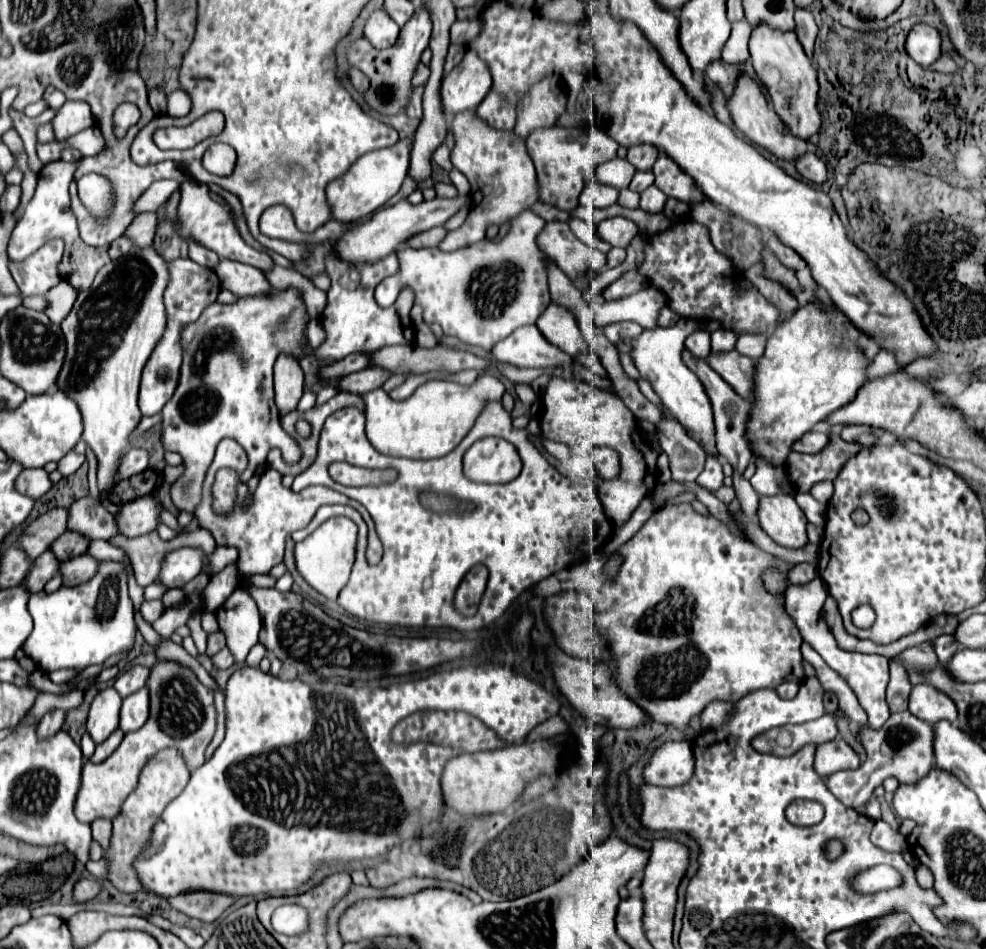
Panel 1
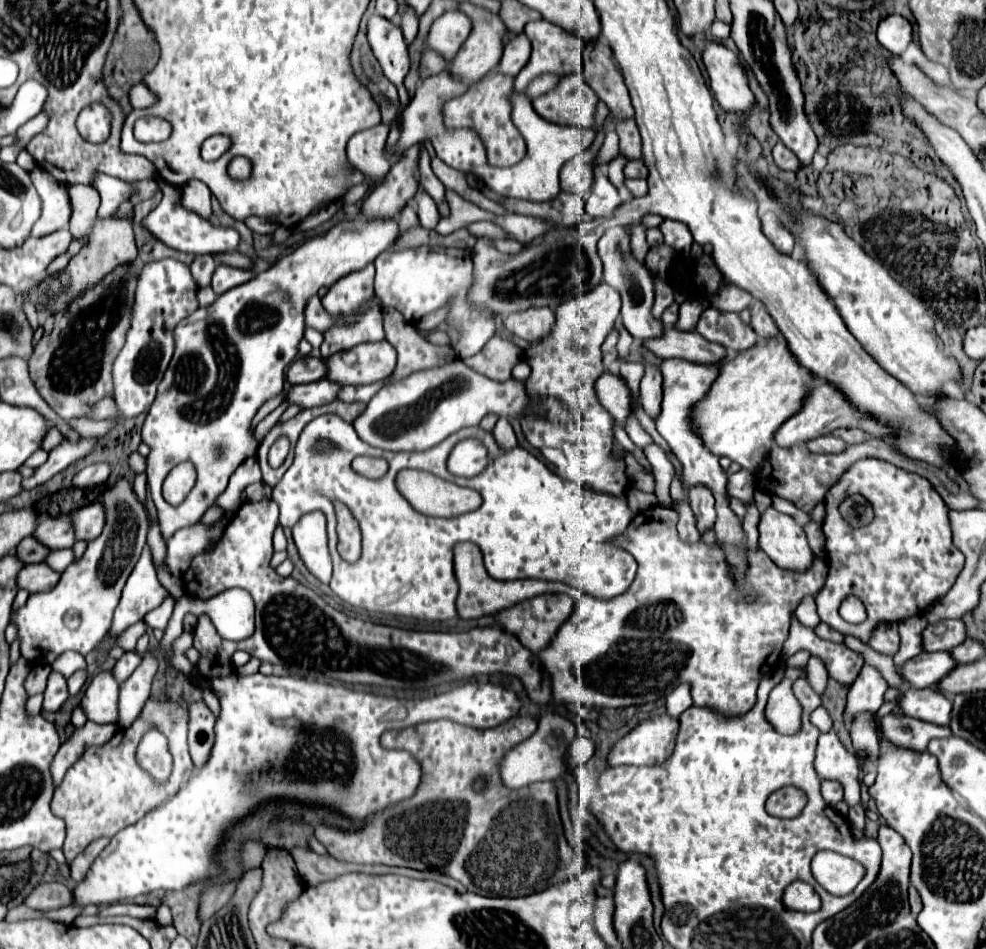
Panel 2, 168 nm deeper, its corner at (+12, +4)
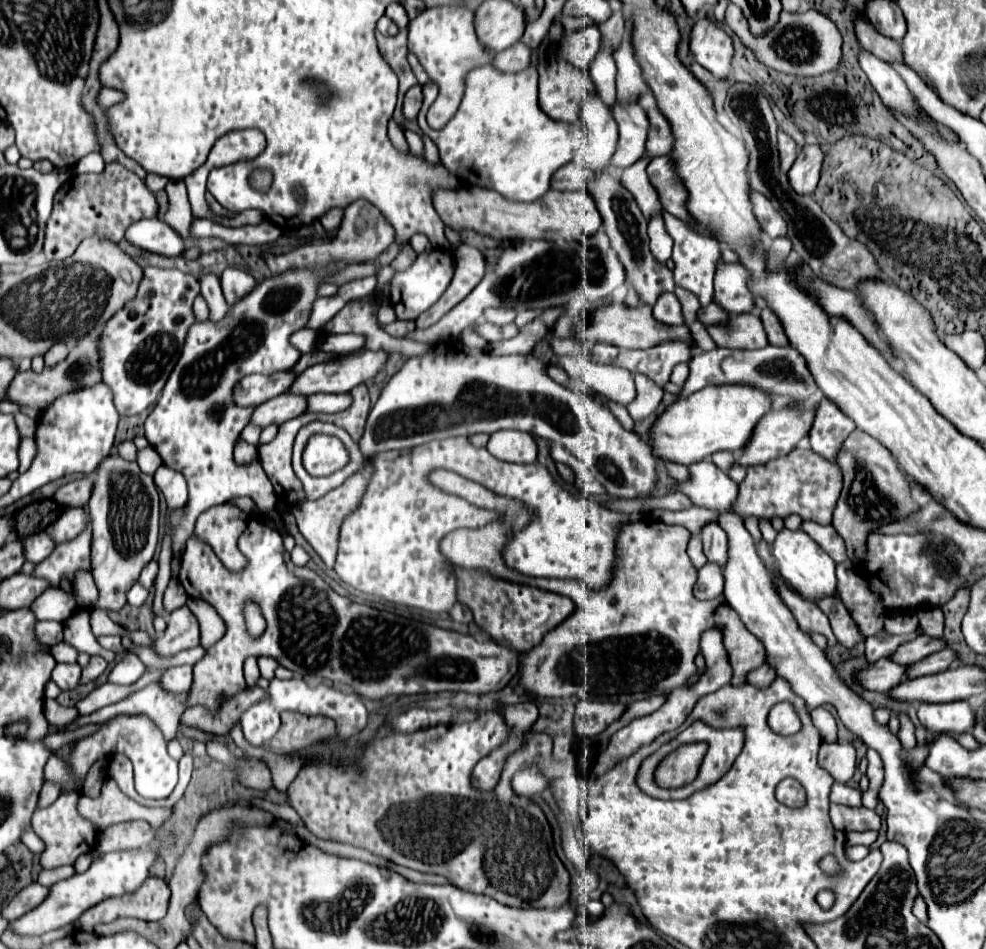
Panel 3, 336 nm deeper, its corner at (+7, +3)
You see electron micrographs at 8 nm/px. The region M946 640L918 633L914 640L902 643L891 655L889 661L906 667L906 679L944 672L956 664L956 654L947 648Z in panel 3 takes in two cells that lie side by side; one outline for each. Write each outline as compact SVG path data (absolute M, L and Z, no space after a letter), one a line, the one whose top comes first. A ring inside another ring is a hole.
M918 633L914 640L902 643L891 655L888 655L889 661L896 662L897 665L909 666L919 662L925 656L934 654L938 650L947 646L946 640L929 637L929 635Z
M945 647L934 654L925 656L919 662L906 666L905 676L906 679L912 679L944 672L947 668L956 664L956 661L956 654L950 648Z

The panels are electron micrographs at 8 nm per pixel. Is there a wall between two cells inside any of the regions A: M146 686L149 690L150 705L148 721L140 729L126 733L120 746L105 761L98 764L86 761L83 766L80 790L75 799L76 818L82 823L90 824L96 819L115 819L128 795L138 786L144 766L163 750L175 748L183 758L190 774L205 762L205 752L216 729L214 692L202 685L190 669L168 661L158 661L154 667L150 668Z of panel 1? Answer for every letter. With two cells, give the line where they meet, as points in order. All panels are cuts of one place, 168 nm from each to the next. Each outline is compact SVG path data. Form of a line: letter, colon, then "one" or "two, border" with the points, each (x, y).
A: one

